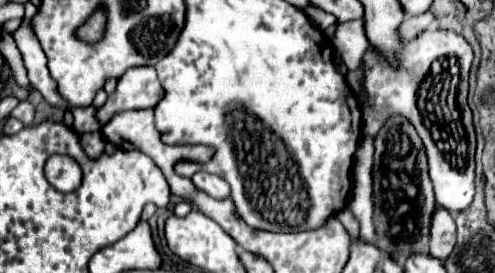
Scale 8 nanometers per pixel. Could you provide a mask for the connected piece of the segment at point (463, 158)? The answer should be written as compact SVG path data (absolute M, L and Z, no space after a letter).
M448 28L424 30L414 40L410 40L404 52L400 52L398 68L388 68L388 64L374 56L372 50L364 54L364 88L370 96L370 102L362 108L362 132L376 136L380 124L384 124L384 116L392 114L400 114L412 120L412 126L420 132L420 138L424 140L436 202L448 212L464 212L472 204L472 198L476 194L476 130L472 124L472 110L466 102L472 60L472 46L464 40L462 34Z

